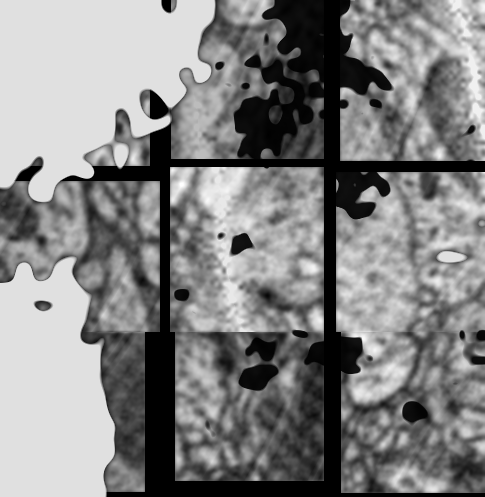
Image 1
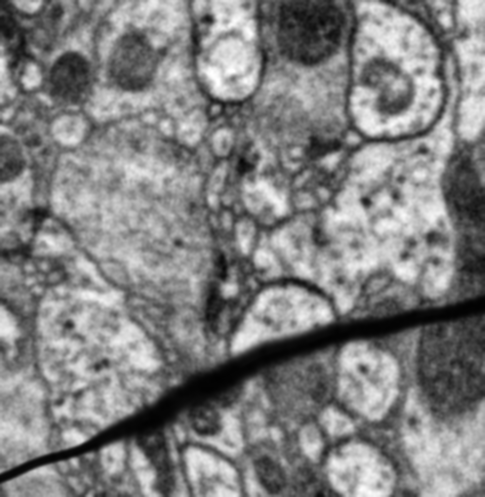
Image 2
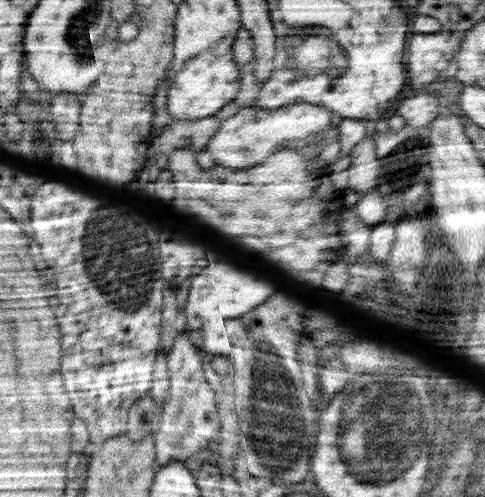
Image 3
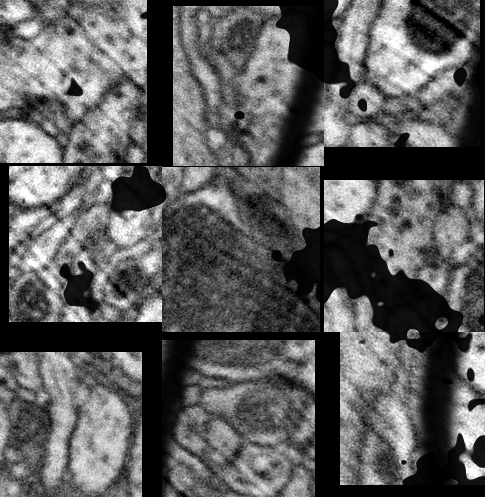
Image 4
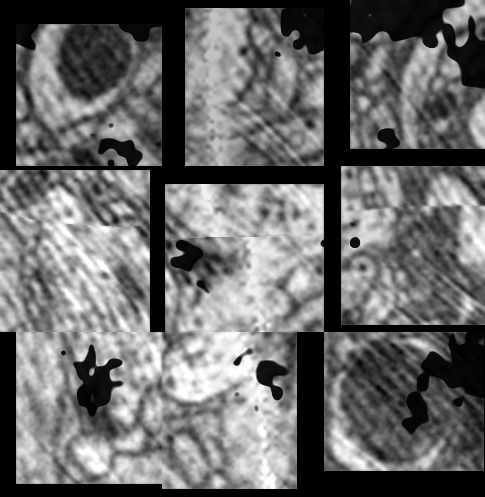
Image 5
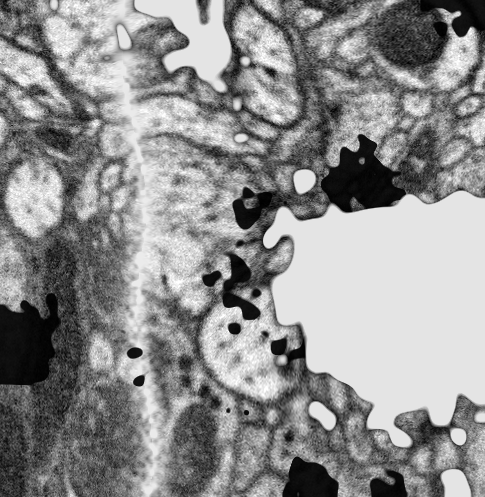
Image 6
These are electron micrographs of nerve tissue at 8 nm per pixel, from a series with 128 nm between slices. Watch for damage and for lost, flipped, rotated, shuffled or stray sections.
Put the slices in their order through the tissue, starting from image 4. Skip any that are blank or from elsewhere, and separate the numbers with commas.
4, 5, 6, 3, 1, 2

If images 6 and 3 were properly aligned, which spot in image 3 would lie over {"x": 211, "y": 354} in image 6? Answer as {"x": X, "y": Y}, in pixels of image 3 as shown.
{"x": 252, "y": 287}

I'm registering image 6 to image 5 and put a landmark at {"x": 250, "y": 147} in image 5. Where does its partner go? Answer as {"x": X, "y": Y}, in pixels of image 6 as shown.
{"x": 257, "y": 169}

